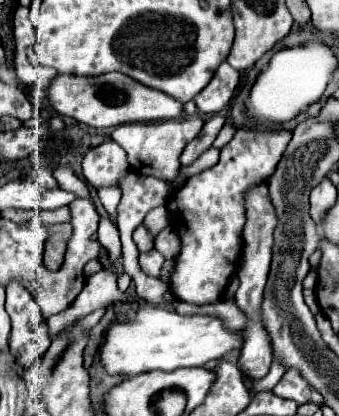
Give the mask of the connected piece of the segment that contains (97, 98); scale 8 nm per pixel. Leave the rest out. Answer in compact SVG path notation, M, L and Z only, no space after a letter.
M106 73L98 77L82 77L82 75L56 75L46 89L50 105L64 117L72 117L80 123L86 123L96 129L116 127L122 123L134 121L162 121L174 119L182 115L182 103L172 99L170 95L150 89L124 73Z

